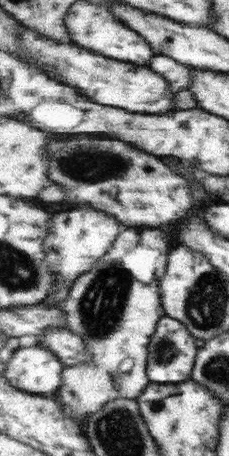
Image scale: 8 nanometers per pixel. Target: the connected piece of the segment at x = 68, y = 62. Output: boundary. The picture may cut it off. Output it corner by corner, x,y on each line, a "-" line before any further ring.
20,24
19,47
29,55
29,59
41,63
47,73
53,73
66,81
69,86
80,87
84,95
92,97
96,103
112,105
139,114
162,115
174,111
174,92
162,75
150,67
138,67
133,63
102,57
102,55
75,45
72,41
62,43
45,38
39,31

